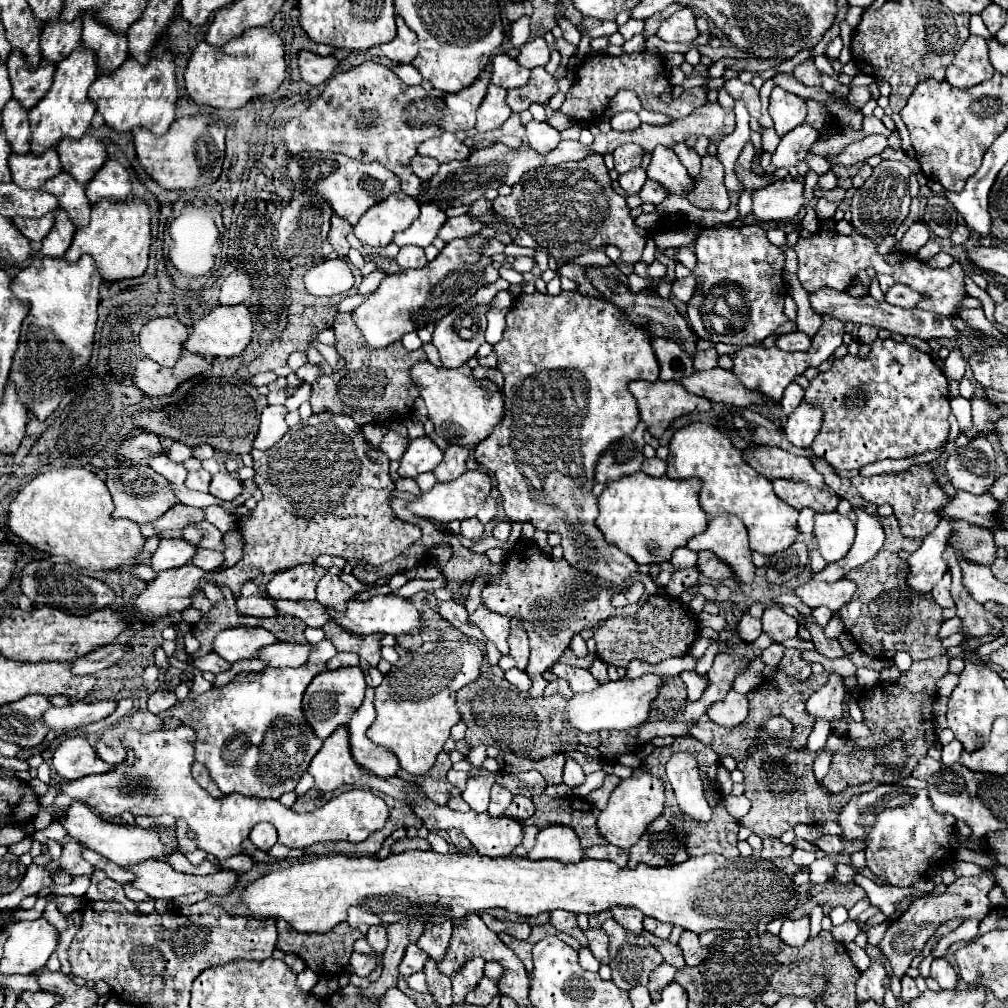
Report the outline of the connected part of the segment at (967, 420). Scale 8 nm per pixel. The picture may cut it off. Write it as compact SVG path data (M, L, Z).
M963 396L951 398L951 410L953 410L953 414L955 414L961 430L965 430L965 428L971 426L971 404L969 404L967 398L963 398Z

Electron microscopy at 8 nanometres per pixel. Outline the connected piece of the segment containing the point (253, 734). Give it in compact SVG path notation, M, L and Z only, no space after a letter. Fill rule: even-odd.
M321 640L313 646L313 656L301 668L265 668L255 674L241 672L231 684L211 688L197 696L195 702L185 700L183 704L175 704L165 710L163 716L179 718L197 732L195 760L209 770L211 780L225 796L239 792L243 796L277 800L281 794L295 790L299 778L323 744L309 724L305 724L301 700L309 682L319 672L327 670L325 662L331 656L333 644L329 644L329 640ZM251 746L261 746L261 754L249 752ZM263 746L273 746L273 756L267 756ZM211 760L215 764L215 772L211 772Z

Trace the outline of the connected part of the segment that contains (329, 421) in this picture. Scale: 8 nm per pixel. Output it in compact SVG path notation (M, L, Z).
M337 412L313 414L311 418L307 418L307 420L299 422L297 426L289 428L287 434L285 434L273 448L269 448L269 450L265 450L265 452L253 450L251 456L255 458L253 468L255 468L255 472L257 472L253 480L255 480L255 484L261 488L263 498L257 502L257 506L255 506L255 510L253 510L253 516L249 516L247 520L239 520L239 530L241 530L243 536L245 536L245 554L243 554L243 558L241 558L235 566L229 566L229 568L225 568L225 570L221 570L221 572L207 574L207 582L213 582L215 586L227 586L227 588L233 592L235 598L241 596L241 586L243 586L245 582L255 580L257 576L271 574L271 572L295 568L297 564L309 564L309 562L313 562L313 560L315 560L317 556L321 556L321 554L339 556L339 558L343 558L343 560L367 560L369 564L379 566L379 564L385 564L385 562L393 560L393 558L399 556L407 546L415 544L415 542L421 538L421 528L419 528L419 526L413 526L413 524L409 524L409 522L399 520L399 518L395 516L395 512L391 510L391 500L393 500L391 492L393 492L393 488L395 488L395 482L393 482L391 476L389 476L389 462L391 462L391 460L389 460L387 456L383 456L381 448L373 448L373 446L365 440L361 426L359 426L351 416L347 416L347 414L337 414Z

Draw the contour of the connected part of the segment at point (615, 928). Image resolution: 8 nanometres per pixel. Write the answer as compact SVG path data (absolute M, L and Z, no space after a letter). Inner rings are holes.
M607 920L603 924L603 930L609 934L609 940L611 940L611 946L609 946L611 962L609 962L609 966L613 970L613 982L623 990L631 990L637 984L645 986L649 974L663 962L663 956L653 946L639 946L639 936L627 932L615 920Z

